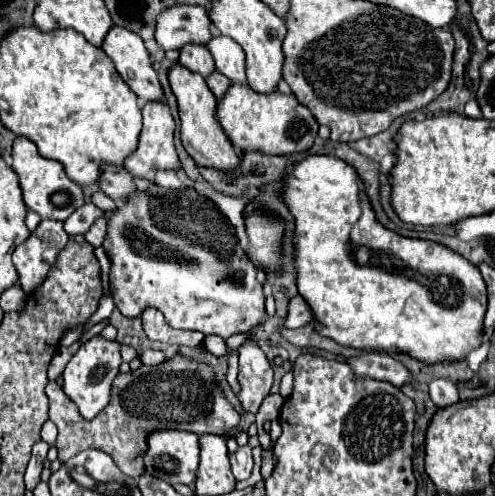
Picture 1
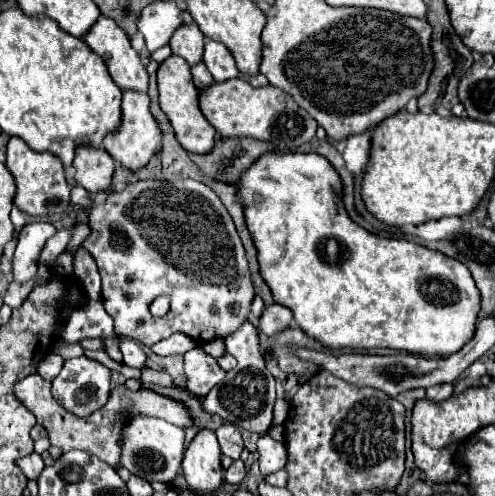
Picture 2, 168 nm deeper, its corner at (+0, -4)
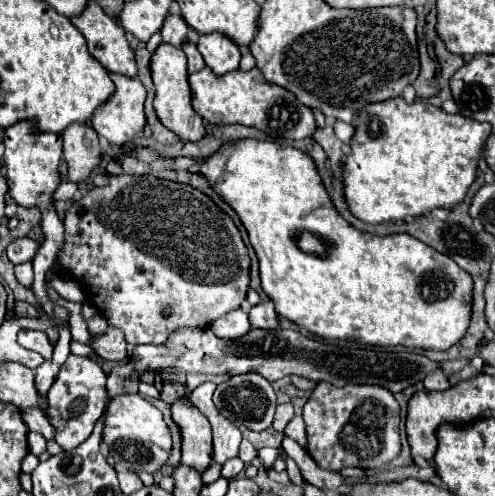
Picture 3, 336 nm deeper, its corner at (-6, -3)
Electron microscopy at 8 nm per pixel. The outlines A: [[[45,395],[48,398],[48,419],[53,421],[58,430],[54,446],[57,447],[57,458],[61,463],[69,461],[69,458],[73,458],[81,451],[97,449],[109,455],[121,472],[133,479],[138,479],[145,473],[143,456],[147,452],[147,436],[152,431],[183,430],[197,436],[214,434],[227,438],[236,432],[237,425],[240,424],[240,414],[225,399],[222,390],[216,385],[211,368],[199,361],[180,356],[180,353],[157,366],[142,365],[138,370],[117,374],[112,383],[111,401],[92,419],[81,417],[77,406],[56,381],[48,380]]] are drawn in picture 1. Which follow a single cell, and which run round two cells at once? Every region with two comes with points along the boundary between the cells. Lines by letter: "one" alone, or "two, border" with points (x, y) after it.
A: one

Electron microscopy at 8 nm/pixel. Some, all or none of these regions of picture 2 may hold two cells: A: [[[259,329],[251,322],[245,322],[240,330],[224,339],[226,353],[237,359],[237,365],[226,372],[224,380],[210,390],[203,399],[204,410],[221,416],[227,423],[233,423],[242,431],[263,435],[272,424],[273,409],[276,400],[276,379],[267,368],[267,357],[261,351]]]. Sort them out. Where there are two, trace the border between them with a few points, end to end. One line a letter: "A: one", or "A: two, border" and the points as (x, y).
A: one

